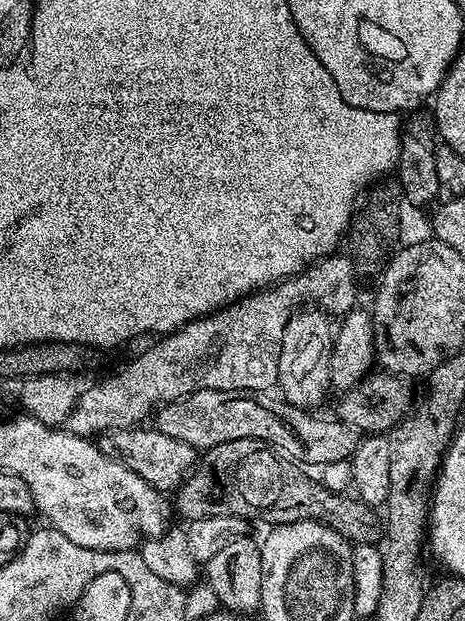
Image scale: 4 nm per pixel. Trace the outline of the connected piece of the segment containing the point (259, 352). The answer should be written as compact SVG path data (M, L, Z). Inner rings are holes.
M337 252L306 267L297 275L290 275L269 287L254 291L232 304L204 318L182 326L156 339L154 346L149 346L138 358L133 358L118 374L105 378L101 383L90 385L79 396L67 419L67 428L80 438L92 439L94 436L108 434L110 430L128 430L136 427L145 417L165 403L178 401L199 390L232 390L234 392L257 392L273 388L278 380L279 353L282 351L283 334L290 322L293 311L308 304L314 304L326 313L343 316L356 307L357 280L356 267L352 259Z

